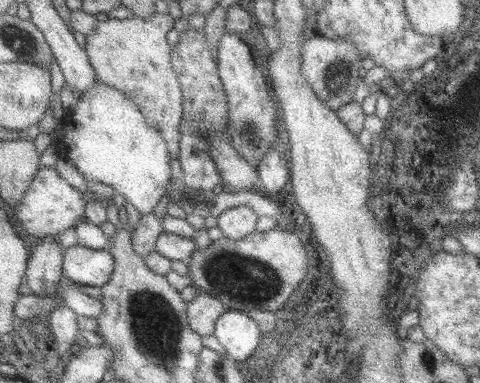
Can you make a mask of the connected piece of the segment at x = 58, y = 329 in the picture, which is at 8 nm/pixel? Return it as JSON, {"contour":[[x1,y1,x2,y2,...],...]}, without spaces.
{"contour":[[61,304,47,317,51,336,58,346,72,345,80,338,78,315,66,304]]}

